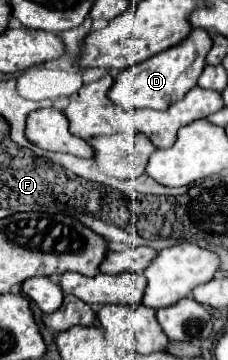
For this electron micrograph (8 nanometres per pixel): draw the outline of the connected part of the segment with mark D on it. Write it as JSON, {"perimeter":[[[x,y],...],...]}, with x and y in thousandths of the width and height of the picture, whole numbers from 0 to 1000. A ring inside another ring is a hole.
{"perimeter":[[[851,78],[851,89],[798,111],[781,128],[754,128],[719,139],[711,150],[667,156],[658,167],[632,167],[596,183],[570,183],[561,194],[535,194],[500,217],[500,239],[482,244],[482,278],[509,294],[535,294],[553,306],[596,300],[675,300],[675,306],[728,306],[763,283],[798,278],[842,239],[860,239],[886,194],[904,189],[904,150],[930,133],[930,106],[904,83]]]}

